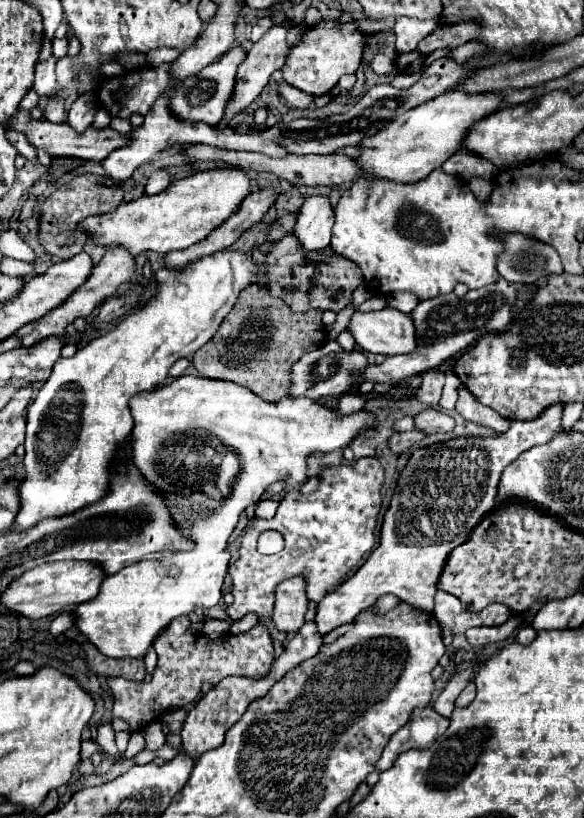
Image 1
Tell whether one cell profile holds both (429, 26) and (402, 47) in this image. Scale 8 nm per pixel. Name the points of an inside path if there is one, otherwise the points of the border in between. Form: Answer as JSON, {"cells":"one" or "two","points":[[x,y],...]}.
{"cells":"one","points":[[401,40]]}

